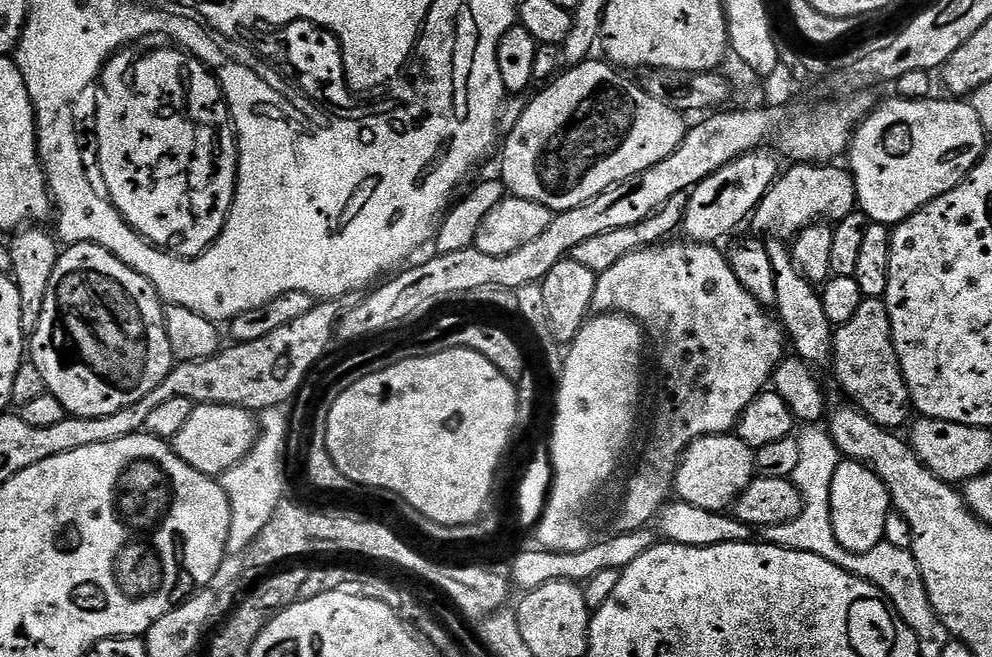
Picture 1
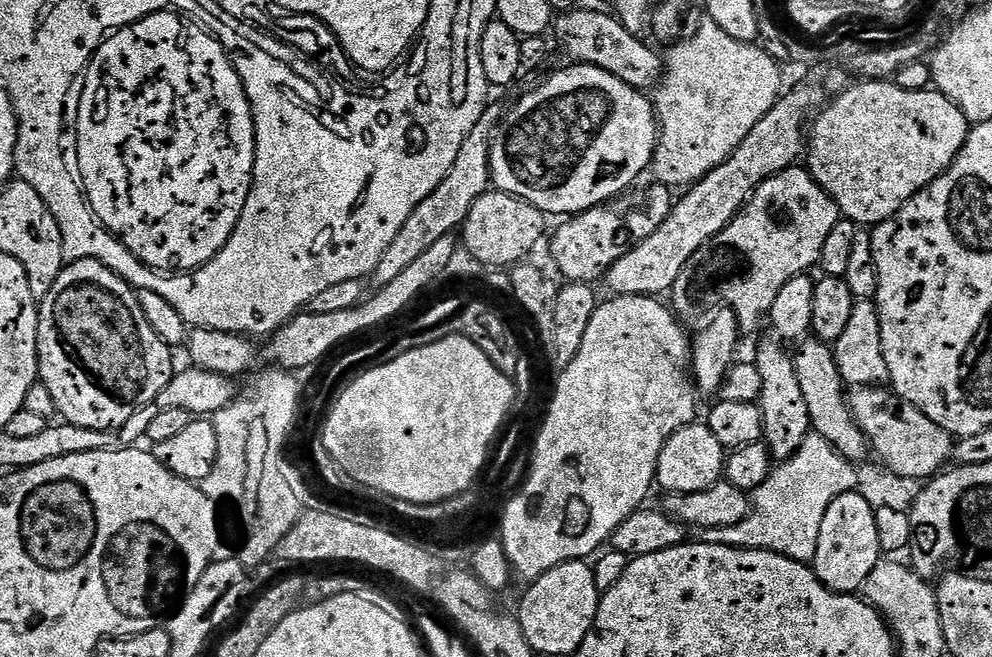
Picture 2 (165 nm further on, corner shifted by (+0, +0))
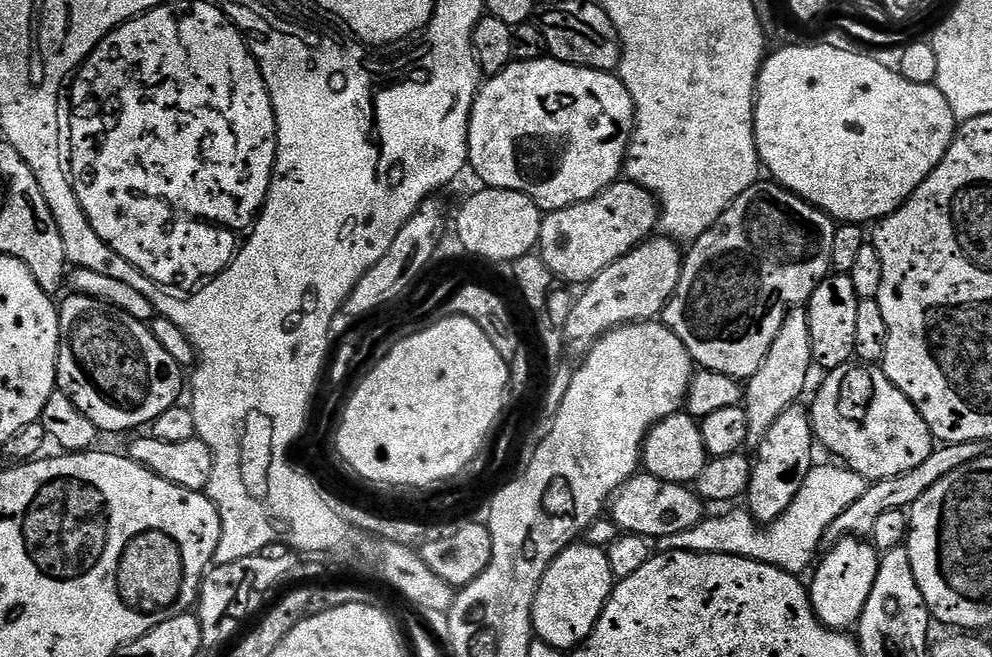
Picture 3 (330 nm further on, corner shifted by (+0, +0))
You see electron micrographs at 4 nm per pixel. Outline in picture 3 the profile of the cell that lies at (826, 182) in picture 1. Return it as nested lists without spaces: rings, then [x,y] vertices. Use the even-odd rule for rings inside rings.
[[[757,182],[750,186],[750,190],[743,192],[733,204],[714,222],[710,230],[706,230],[696,240],[691,241],[689,250],[683,257],[680,265],[680,281],[674,290],[672,297],[668,299],[668,305],[662,313],[662,323],[681,340],[686,346],[686,350],[691,354],[693,361],[700,368],[705,368],[718,374],[730,374],[730,378],[746,382],[762,366],[762,358],[774,344],[774,338],[778,336],[778,330],[782,330],[782,322],[793,308],[807,305],[810,297],[814,294],[816,287],[823,282],[830,274],[832,263],[830,262],[830,246],[834,242],[838,224],[833,220],[823,208],[816,208],[810,202],[806,202],[802,197],[796,196],[790,190],[783,188],[781,184],[775,182]]]

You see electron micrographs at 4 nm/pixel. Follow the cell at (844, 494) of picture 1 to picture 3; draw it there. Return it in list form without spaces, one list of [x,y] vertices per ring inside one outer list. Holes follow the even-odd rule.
[[[847,536],[831,545],[827,551],[823,553],[824,561],[815,565],[817,568],[812,576],[812,584],[810,580],[812,608],[827,628],[848,630],[851,624],[853,627],[860,623],[866,598],[870,598],[870,590],[874,590],[874,578],[878,578],[880,556],[867,539],[855,536]]]

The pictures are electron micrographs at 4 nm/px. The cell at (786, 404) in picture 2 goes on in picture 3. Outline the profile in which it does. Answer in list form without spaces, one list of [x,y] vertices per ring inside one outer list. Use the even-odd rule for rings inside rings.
[[[793,406],[787,408],[782,414],[778,414],[778,420],[774,422],[774,426],[770,426],[770,430],[766,430],[760,443],[755,445],[756,456],[754,455],[752,460],[752,477],[746,493],[746,501],[748,500],[746,511],[758,522],[777,520],[786,510],[786,506],[790,506],[790,502],[794,502],[794,494],[798,494],[798,490],[802,490],[802,482],[806,482],[806,474],[810,474],[810,470],[814,467],[814,459],[812,460],[812,444],[814,448],[812,418],[807,407],[800,407]]]

